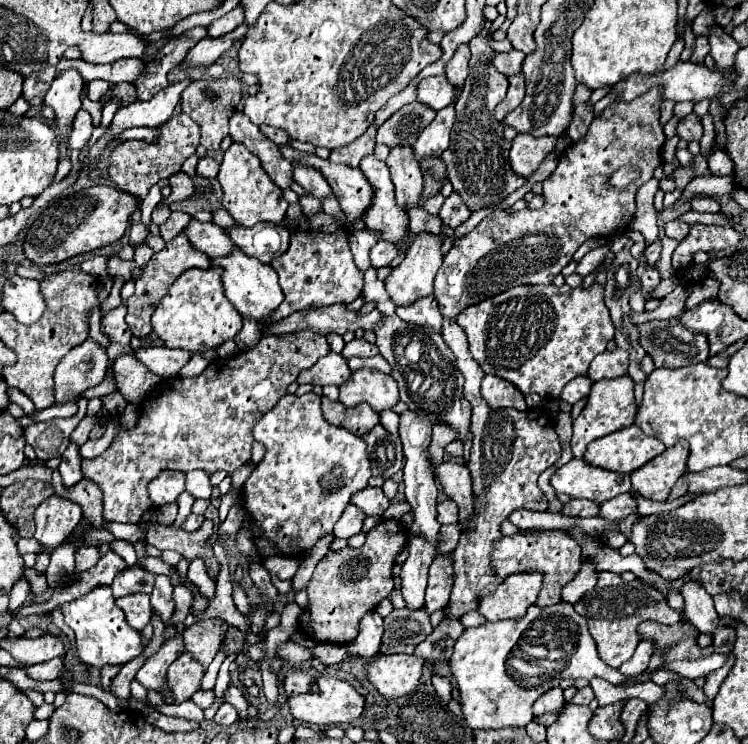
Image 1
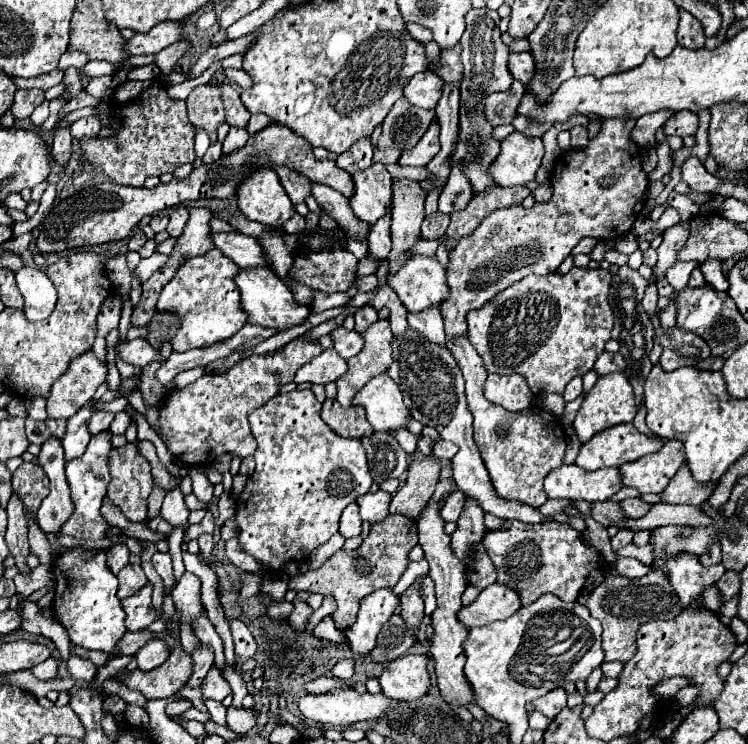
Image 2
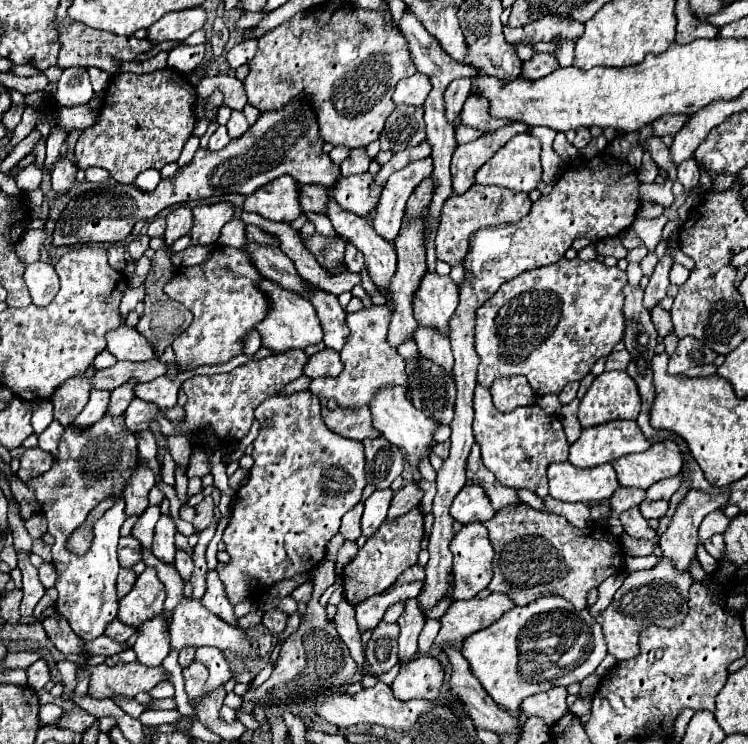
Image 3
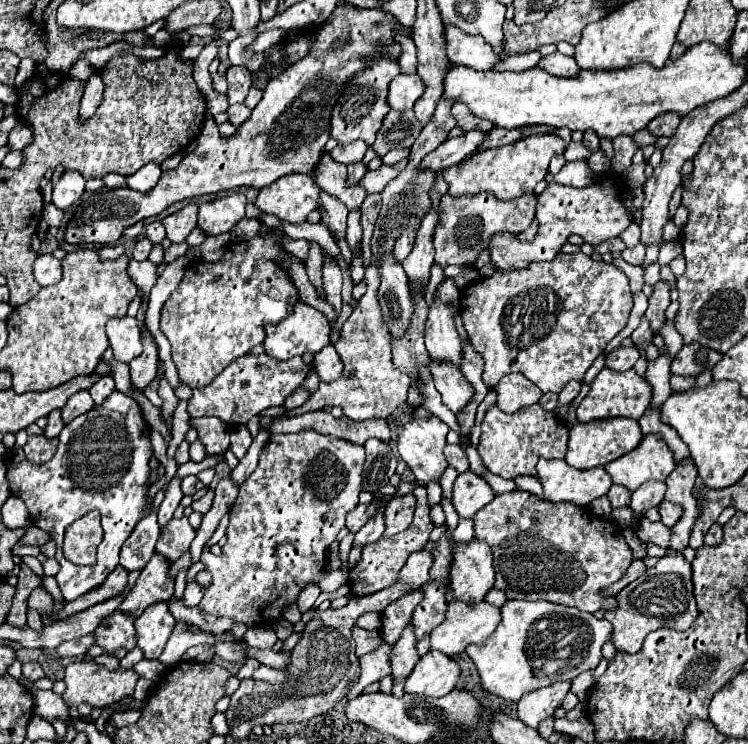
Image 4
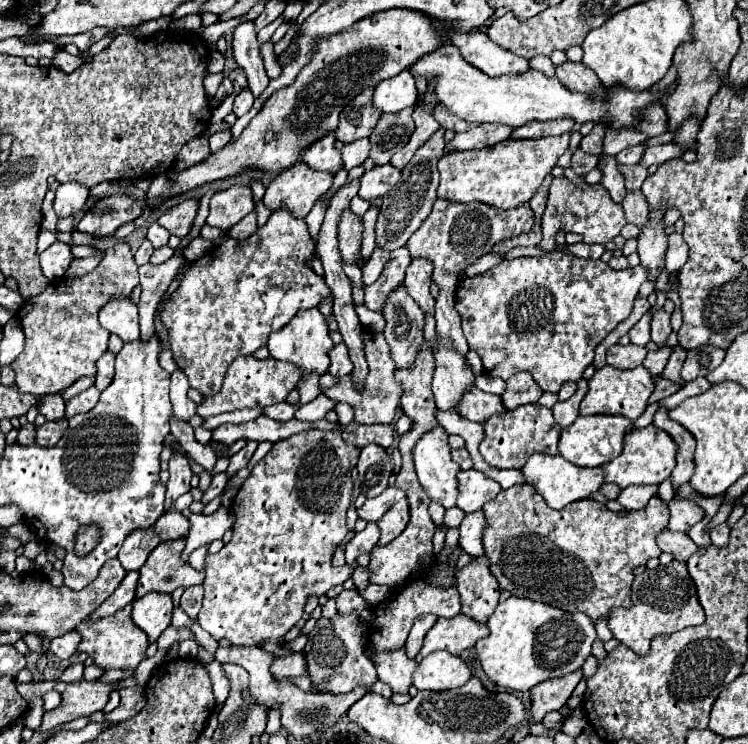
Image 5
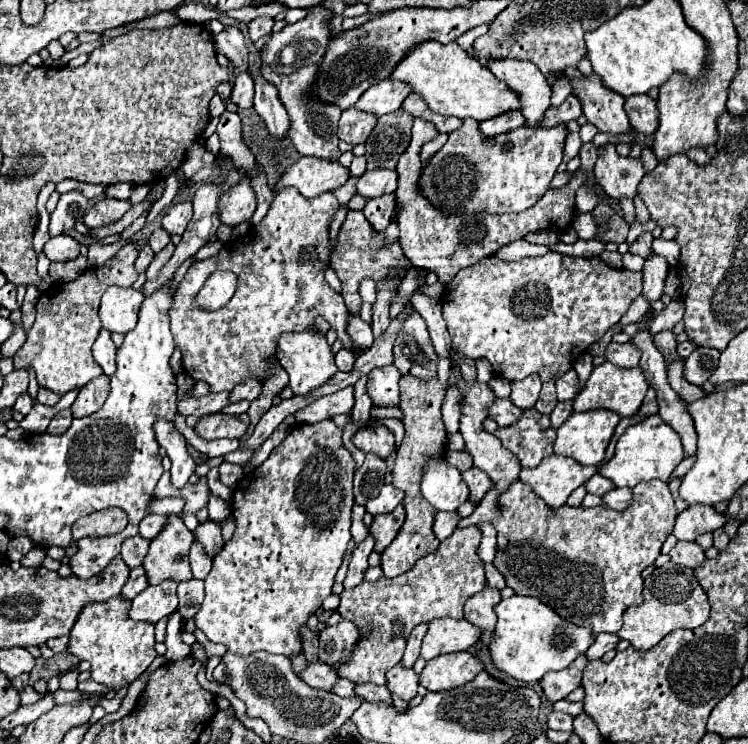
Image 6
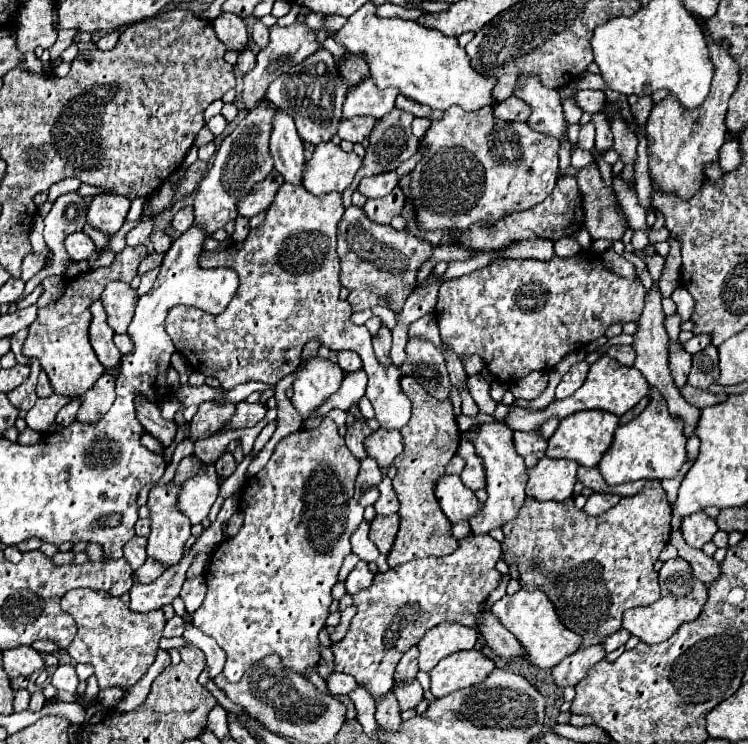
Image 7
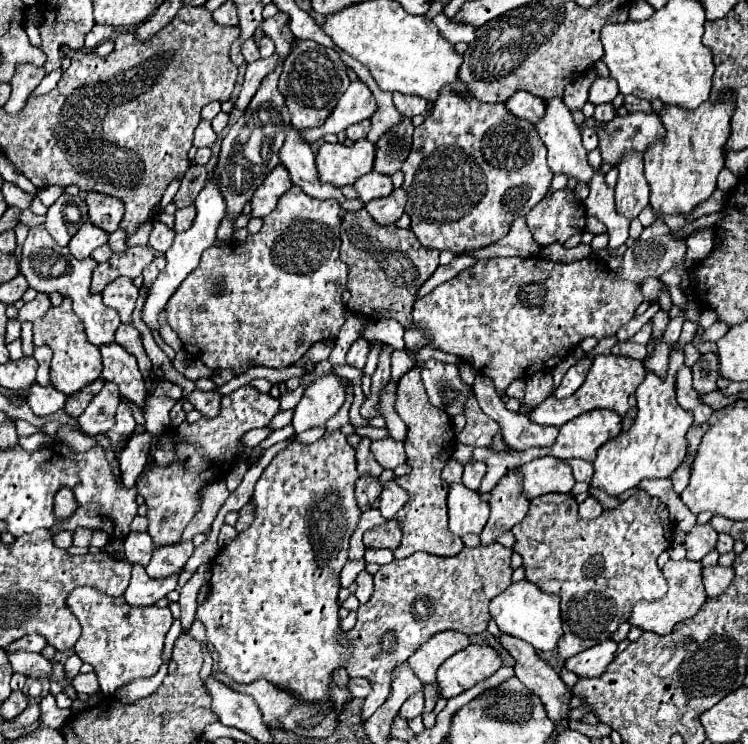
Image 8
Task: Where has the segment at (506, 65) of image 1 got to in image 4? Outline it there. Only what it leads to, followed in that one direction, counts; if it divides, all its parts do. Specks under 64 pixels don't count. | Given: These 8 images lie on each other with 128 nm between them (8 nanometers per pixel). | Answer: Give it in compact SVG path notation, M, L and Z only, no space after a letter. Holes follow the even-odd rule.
M560 52L542 56L542 60L538 62L538 68L546 70L550 74L556 74L556 76L576 76L576 72L580 72L580 68L576 66L574 58L564 56Z

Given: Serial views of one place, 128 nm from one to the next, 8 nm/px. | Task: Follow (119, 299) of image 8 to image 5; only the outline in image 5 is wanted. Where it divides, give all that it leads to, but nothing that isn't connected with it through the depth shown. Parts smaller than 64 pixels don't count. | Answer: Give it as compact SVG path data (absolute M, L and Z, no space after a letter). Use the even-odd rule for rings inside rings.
M120 298L108 302L100 312L100 324L122 338L122 342L134 342L140 338L138 328L138 308L130 298Z

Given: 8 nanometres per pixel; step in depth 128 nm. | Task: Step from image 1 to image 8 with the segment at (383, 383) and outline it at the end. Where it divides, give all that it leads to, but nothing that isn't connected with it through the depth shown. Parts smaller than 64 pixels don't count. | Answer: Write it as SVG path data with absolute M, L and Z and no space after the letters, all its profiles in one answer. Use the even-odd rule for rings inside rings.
M450 484L448 490L448 516L450 516L450 530L456 536L464 534L480 534L490 508L478 496L478 492L468 490L464 484Z

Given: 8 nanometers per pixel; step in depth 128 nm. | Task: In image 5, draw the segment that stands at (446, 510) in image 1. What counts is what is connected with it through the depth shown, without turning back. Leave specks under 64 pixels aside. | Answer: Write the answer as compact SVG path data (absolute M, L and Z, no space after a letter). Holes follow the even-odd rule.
M462 470L458 474L458 500L456 506L466 514L480 510L486 502L494 500L500 492L500 484L490 480L478 470Z

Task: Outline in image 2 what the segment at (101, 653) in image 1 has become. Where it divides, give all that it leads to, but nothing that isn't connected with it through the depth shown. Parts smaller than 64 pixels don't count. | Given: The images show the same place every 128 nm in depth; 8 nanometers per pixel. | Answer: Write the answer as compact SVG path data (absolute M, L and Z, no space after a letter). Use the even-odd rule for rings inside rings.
M80 546L70 548L66 554L60 554L54 560L54 610L62 626L68 630L70 640L84 650L100 650L106 654L116 654L118 642L126 634L124 626L124 610L120 606L120 598L116 596L118 580L108 572L104 564L106 550L94 554L94 550L84 550Z

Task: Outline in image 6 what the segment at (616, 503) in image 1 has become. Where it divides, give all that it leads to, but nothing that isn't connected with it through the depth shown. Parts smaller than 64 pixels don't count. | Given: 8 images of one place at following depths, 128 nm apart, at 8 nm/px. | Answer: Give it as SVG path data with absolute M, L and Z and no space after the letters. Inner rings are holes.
M694 504L676 516L674 536L678 540L696 540L704 532L714 532L726 524L726 514L718 514L712 506Z

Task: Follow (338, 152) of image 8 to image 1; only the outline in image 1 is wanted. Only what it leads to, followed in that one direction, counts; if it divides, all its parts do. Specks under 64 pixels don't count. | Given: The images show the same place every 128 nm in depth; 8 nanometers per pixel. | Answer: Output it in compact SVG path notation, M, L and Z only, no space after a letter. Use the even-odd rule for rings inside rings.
M234 142L224 152L224 160L220 164L220 172L216 178L224 192L222 206L228 210L236 224L240 226L254 226L258 222L280 224L284 220L288 202L282 200L282 190L276 184L272 184L272 180L268 180L266 172L260 168L260 160L256 160L256 156L252 156L244 146Z

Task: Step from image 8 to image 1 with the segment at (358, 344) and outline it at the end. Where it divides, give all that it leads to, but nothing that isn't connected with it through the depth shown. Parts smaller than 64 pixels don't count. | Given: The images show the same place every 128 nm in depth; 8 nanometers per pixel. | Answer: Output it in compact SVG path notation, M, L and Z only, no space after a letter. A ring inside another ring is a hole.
M330 352L326 356L322 356L314 368L308 368L304 372L300 372L298 376L298 384L318 384L318 386L326 386L326 384L334 384L340 386L344 384L344 380L348 380L350 376L350 368L346 364L346 358L342 354Z

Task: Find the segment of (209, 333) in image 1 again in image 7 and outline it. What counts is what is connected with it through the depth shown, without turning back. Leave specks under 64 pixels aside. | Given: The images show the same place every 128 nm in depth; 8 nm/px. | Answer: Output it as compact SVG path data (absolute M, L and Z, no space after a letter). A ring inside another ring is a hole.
M282 184L274 202L270 204L264 222L260 228L250 230L244 242L234 242L230 248L220 252L202 252L200 254L200 268L214 268L214 266L228 266L238 272L240 276L240 290L228 304L228 308L218 314L210 316L200 312L198 308L176 306L168 312L166 328L176 346L176 350L190 362L196 372L204 376L214 376L220 380L222 390L230 390L238 384L258 380L264 384L274 386L284 376L296 372L300 364L302 348L308 340L318 338L320 344L328 346L330 350L354 350L362 354L362 364L368 374L366 398L372 402L376 410L376 420L382 428L400 430L410 420L410 400L400 388L402 372L398 366L382 366L372 350L372 336L366 326L356 326L350 322L352 308L348 300L340 300L340 260L336 254L336 224L344 214L342 198L338 192L330 192L324 196L312 196L302 186L296 184Z

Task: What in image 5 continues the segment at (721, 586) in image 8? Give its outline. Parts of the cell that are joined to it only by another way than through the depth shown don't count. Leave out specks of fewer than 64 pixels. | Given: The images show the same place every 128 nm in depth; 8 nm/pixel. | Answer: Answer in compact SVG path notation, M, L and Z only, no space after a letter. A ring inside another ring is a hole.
M664 528L656 536L656 542L662 552L670 552L670 554L674 554L676 560L684 560L684 562L692 556L692 552L696 552L696 544L692 544L692 540L688 540L686 534L672 532L668 528Z

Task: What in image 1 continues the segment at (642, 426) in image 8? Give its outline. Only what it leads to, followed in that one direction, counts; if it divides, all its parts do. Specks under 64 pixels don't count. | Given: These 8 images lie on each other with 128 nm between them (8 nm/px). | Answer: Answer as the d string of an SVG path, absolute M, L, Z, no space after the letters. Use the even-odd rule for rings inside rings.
M686 440L666 448L660 456L656 456L656 460L650 460L644 468L632 472L632 488L648 500L668 500L672 486L686 472L688 452L690 448Z

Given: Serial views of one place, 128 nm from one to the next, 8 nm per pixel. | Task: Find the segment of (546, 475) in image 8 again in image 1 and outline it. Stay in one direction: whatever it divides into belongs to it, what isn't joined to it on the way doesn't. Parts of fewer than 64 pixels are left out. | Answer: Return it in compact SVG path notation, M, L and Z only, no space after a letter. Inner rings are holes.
M576 458L558 468L550 478L550 484L556 492L568 494L570 498L586 498L592 502L604 502L632 490L630 476L600 470L586 464L586 460Z

